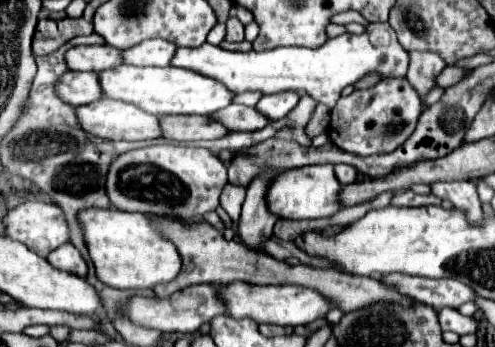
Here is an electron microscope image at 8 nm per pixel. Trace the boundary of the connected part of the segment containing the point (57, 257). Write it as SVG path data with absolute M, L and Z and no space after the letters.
M66 242L66 244L62 244L60 248L52 250L52 252L46 256L46 260L48 260L54 268L64 270L64 272L70 272L70 274L76 274L76 276L86 276L86 270L88 270L84 258L80 256L80 252L78 252L70 242Z

